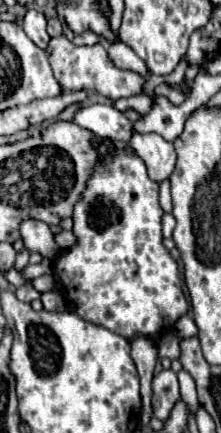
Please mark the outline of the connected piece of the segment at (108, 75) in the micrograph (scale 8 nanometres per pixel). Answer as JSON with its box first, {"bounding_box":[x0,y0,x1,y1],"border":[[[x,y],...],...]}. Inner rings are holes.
{"bounding_box":[48,35,146,101],"border":[[[66,35],[60,37],[52,37],[48,43],[48,55],[50,55],[50,65],[54,71],[54,77],[58,79],[58,83],[62,85],[62,89],[68,91],[96,91],[112,101],[120,99],[120,97],[130,97],[142,91],[142,85],[146,81],[146,77],[134,73],[134,71],[124,71],[114,67],[114,63],[108,59],[106,49],[96,43],[96,45],[80,45],[76,47]]]}

